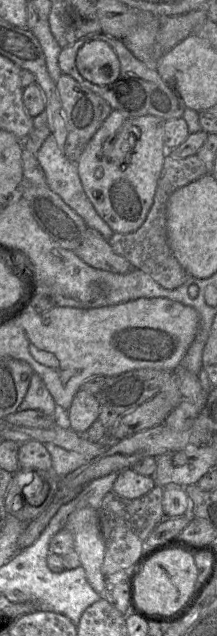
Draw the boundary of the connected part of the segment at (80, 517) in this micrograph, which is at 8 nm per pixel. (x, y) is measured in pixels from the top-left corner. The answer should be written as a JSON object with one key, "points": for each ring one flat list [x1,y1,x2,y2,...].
{"points":[[92,507,74,511,69,515,65,528,74,536,74,551,79,556,89,584,102,595,105,588,102,572,105,542,100,530,98,511]]}

